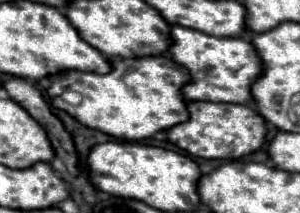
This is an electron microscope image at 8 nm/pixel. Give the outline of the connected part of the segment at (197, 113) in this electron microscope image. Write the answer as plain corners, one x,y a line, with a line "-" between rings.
187,101
189,119
167,129
167,139
179,149
201,159
239,159
257,151
265,139
265,119
251,105

